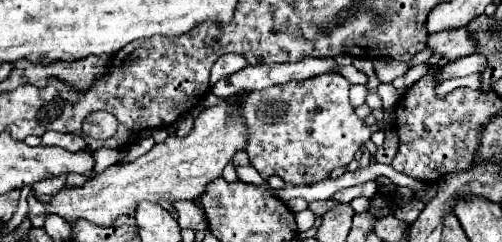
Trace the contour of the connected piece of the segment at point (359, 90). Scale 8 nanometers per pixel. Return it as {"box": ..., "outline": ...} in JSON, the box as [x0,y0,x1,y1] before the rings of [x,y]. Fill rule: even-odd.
{"box":[351,86,367,108],"outline":[[[351,86],[351,106],[353,108],[357,108],[357,106],[361,106],[363,102],[365,102],[365,96],[367,96],[367,88],[365,86]]]}

